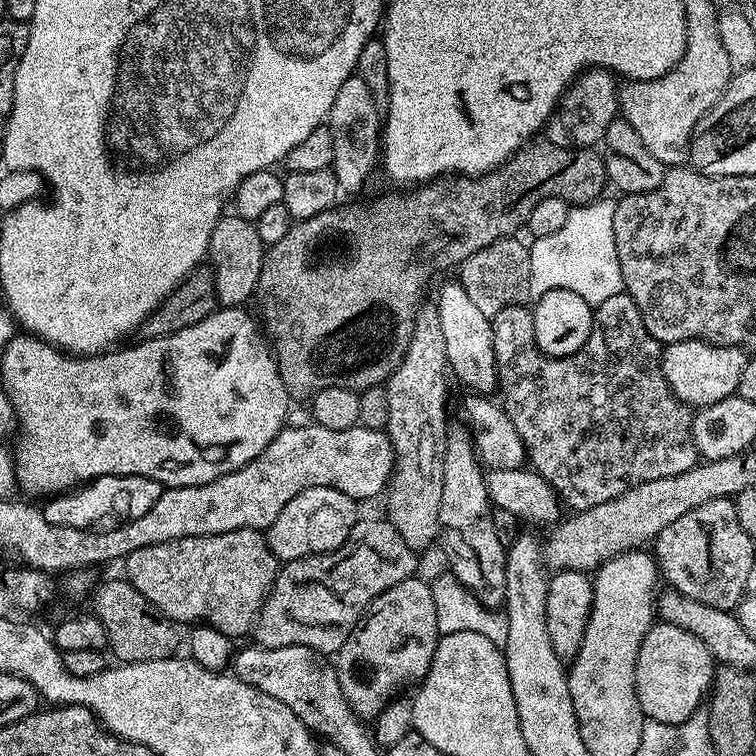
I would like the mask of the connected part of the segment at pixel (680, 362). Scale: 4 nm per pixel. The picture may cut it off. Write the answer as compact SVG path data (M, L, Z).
M683 340L663 345L660 365L670 390L680 403L703 406L737 395L738 378L742 378L748 358L749 353L743 348L707 344L704 340Z

